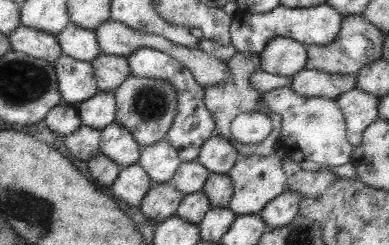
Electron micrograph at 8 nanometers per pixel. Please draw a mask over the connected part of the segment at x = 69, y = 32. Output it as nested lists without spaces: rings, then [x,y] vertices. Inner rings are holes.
[[[70,22],[55,35],[61,52],[65,56],[90,62],[100,54],[94,31],[79,28]]]

